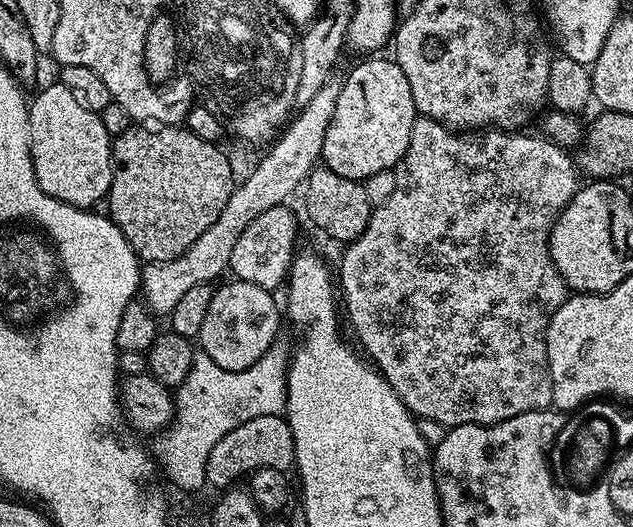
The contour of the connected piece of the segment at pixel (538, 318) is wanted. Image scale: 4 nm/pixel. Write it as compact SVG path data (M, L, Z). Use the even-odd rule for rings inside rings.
M416 118L413 134L409 134L409 146L394 169L397 190L393 190L389 202L374 205L365 230L344 247L347 249L343 252L339 272L337 268L337 286L341 291L346 319L347 316L351 319L351 326L363 343L362 351L369 357L370 363L379 369L412 414L424 420L441 422L447 429L462 424L496 424L517 414L552 407L547 327L553 314L566 302L569 289L551 257L551 231L565 206L569 206L579 191L581 176L574 159L566 156L568 153L562 147L542 135L523 134L519 130L479 130L474 134L460 134L435 120Z

